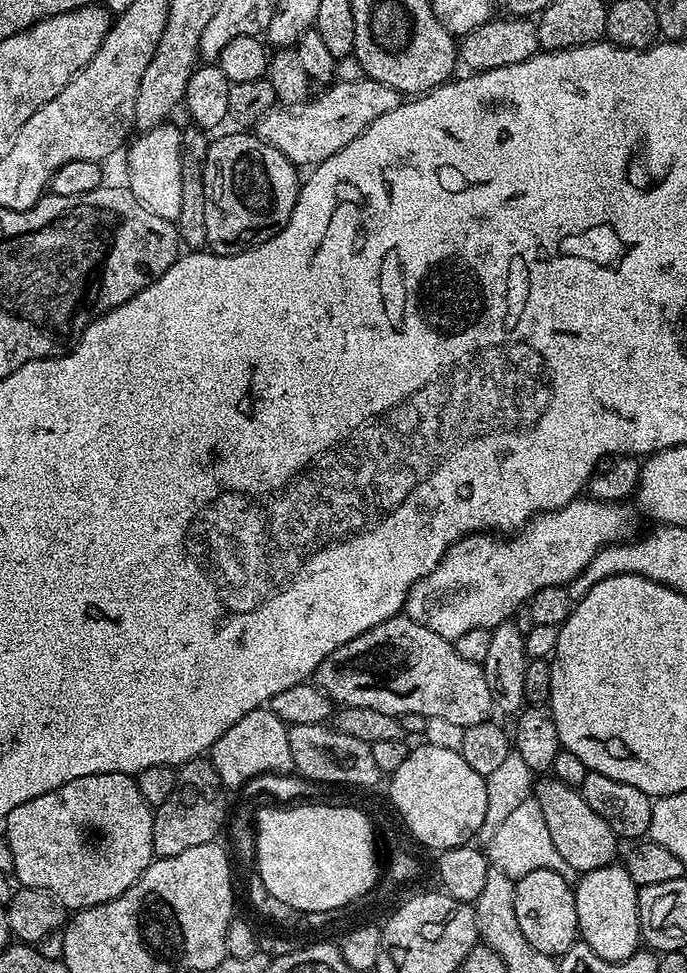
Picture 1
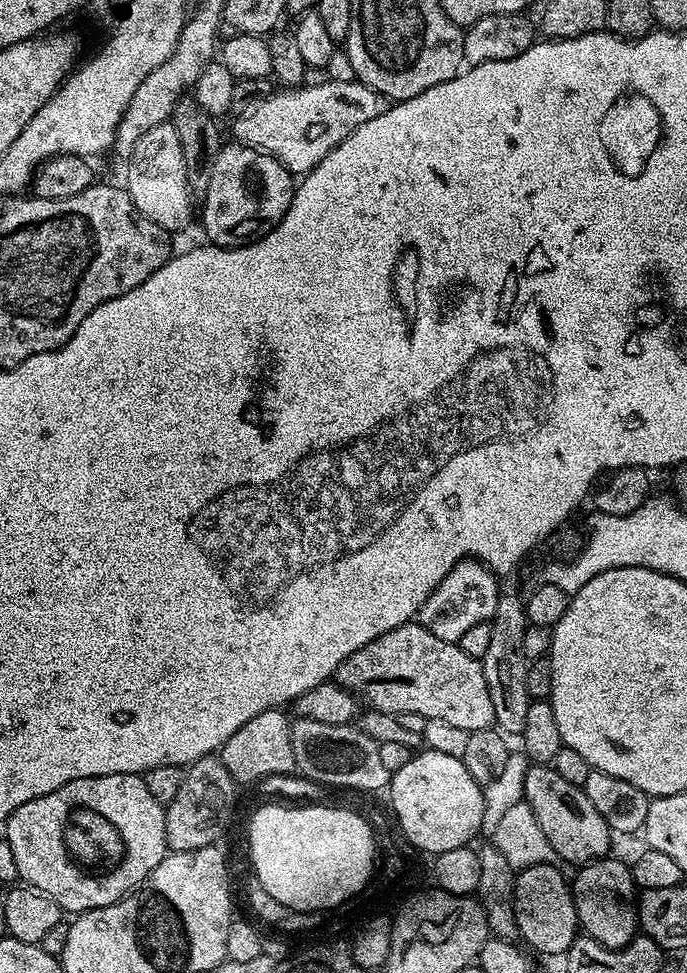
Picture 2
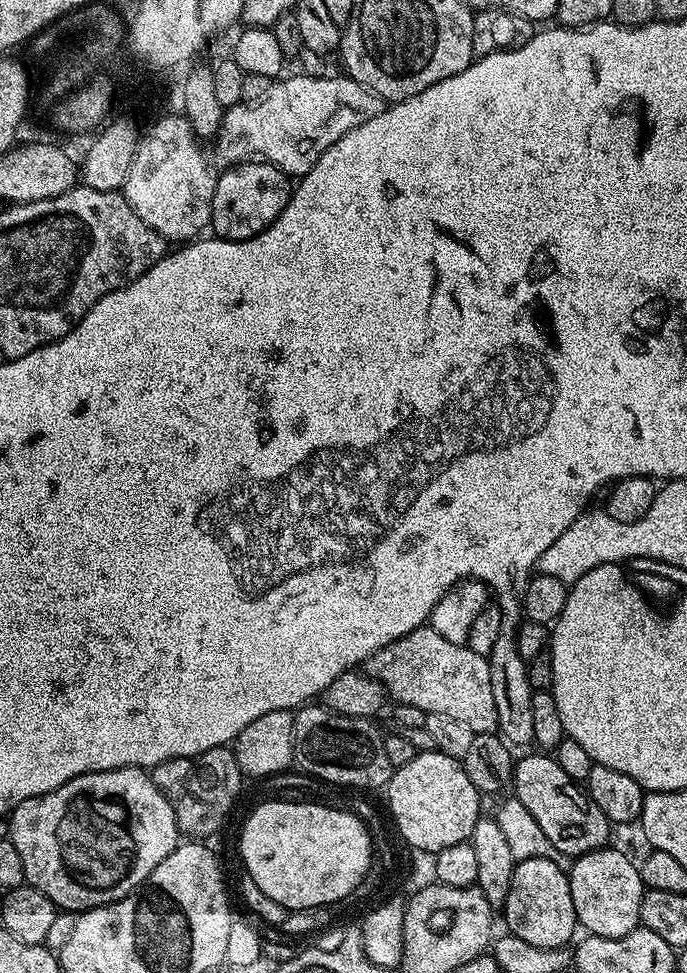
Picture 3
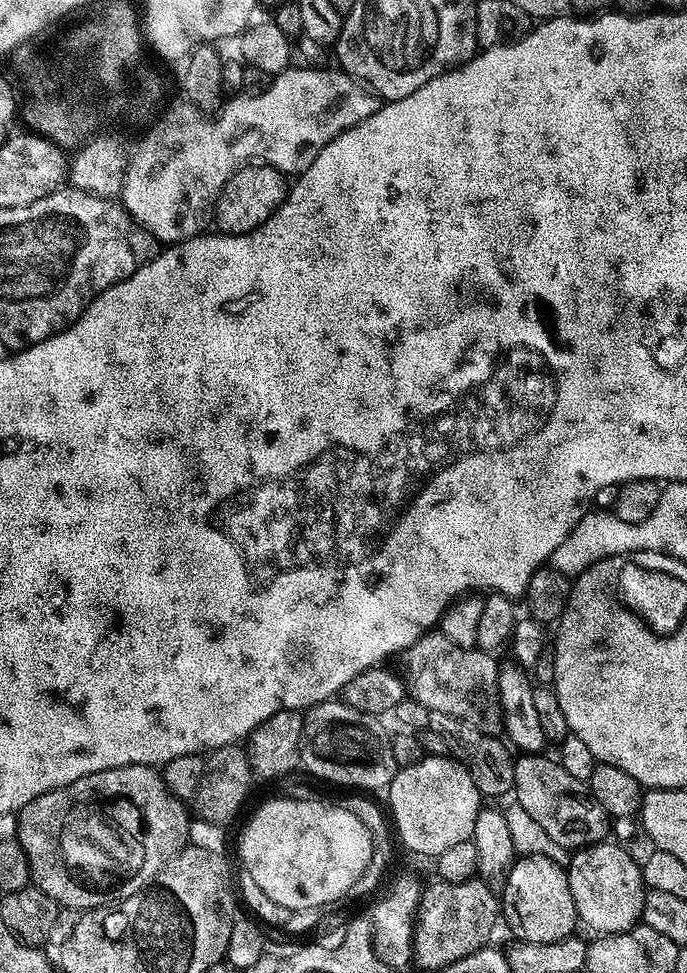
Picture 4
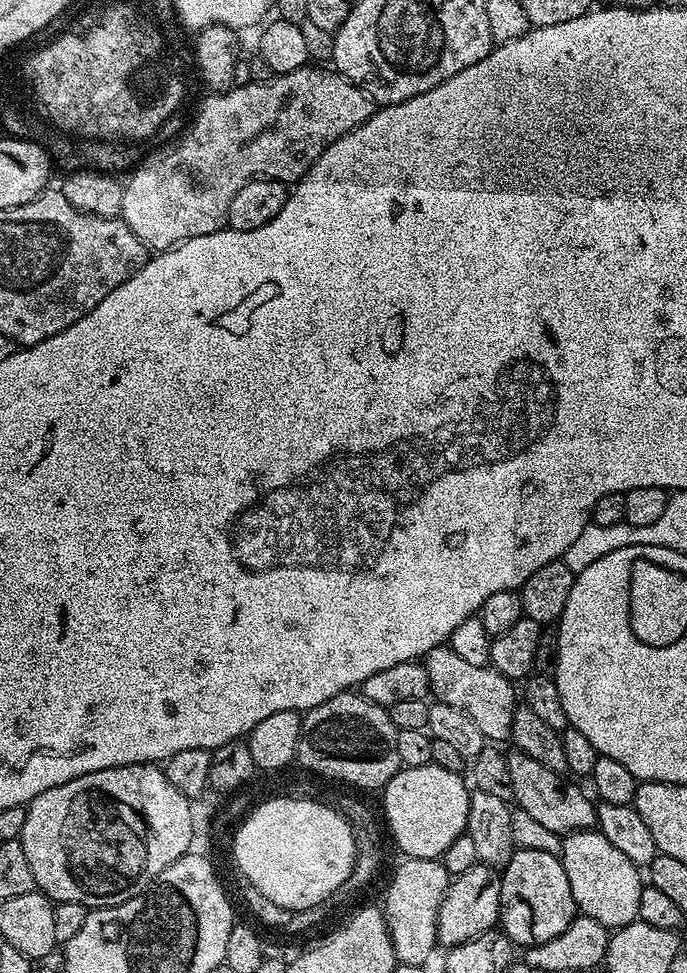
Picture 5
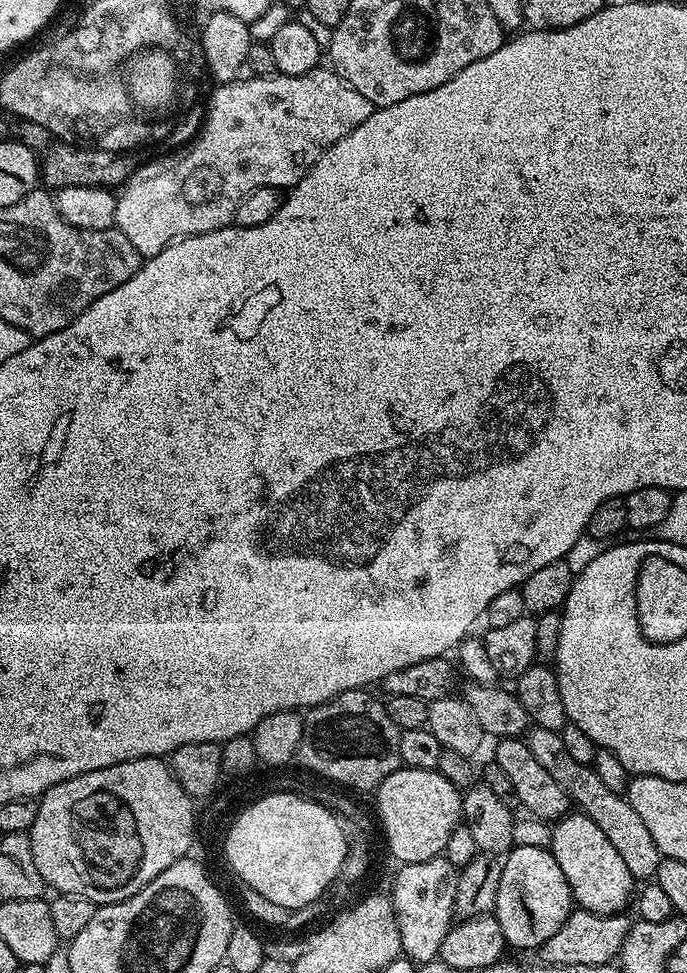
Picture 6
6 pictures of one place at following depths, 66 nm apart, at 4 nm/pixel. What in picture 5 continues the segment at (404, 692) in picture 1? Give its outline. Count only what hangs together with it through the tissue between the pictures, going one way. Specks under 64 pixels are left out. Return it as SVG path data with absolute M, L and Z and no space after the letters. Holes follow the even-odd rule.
M441 646L430 650L422 660L424 669L428 671L431 695L446 706L458 706L458 710L465 712L468 717L476 722L478 730L482 730L485 741L507 741L512 734L514 714L518 707L518 692L510 681L488 664L473 666L466 662L466 658L454 654L451 646Z

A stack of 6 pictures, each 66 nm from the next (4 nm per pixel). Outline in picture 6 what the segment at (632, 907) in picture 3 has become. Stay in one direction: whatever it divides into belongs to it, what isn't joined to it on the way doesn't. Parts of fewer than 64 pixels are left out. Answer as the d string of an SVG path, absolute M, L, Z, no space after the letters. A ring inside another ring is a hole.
M573 811L552 824L550 850L558 866L562 866L562 874L566 874L573 901L583 911L615 916L623 913L627 904L629 907L633 903L634 881L626 862L622 862L610 838L606 838L606 834L602 834L602 830L598 830L598 826L594 826L592 819L583 812Z

